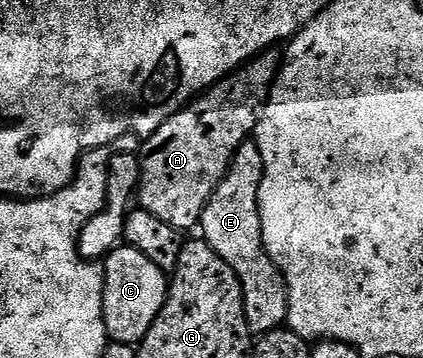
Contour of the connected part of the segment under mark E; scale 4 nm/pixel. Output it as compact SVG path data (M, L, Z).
M253 141L243 143L231 159L227 176L217 185L213 197L205 205L201 235L207 244L237 273L243 290L243 308L252 336L280 330L287 322L287 282L279 266L269 257L261 237L259 190L263 180L261 153Z

